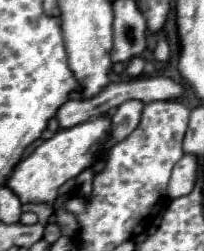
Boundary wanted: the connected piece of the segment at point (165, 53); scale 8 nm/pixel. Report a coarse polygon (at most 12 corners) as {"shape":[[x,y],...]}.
{"shape":[[167,36],[159,40],[153,56],[159,62],[169,62],[171,48]]}

